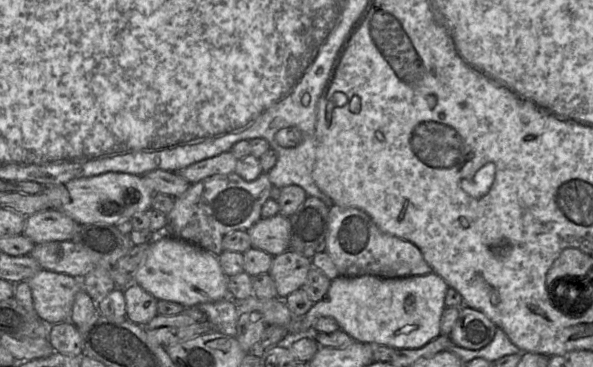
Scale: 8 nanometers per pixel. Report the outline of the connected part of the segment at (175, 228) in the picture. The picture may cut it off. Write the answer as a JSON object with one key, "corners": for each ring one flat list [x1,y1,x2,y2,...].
{"corners":[[237,173,214,175,208,179,191,184,189,189,175,198,175,204,167,214,167,235,177,237,219,256,223,252,222,240,224,236,234,230,248,230,261,219,262,207,270,198,272,183,268,173,262,173,257,179,247,181]]}

